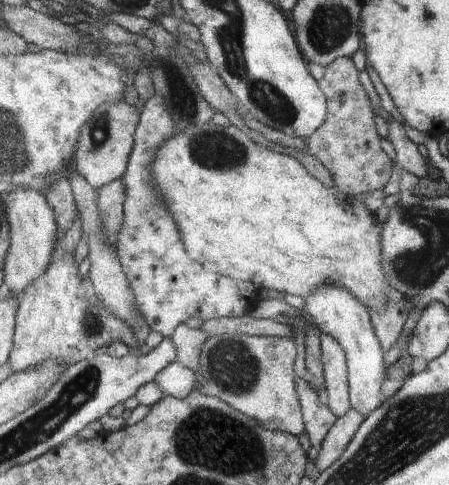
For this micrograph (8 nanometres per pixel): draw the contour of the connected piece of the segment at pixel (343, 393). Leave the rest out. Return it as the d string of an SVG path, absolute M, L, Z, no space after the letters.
M321 332L320 340L326 404L339 418L351 409L346 352L331 335Z

